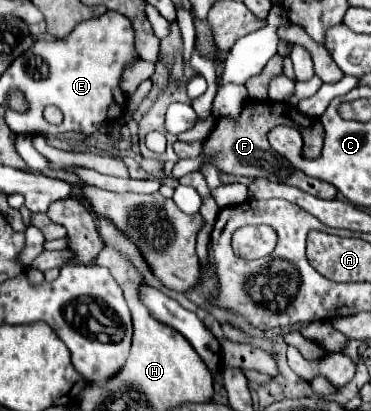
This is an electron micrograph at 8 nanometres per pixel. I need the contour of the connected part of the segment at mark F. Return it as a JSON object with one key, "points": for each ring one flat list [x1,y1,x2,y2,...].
{"points":[[247,99,243,103,243,109,241,109,237,119,219,117,215,121,209,137,203,141,201,157,209,159,209,165,217,167,223,173,245,175,245,177,267,177,269,181,279,181,279,183,299,187,299,189,303,189,315,197,321,197,321,199,335,199,337,189,333,185,319,181,319,179,313,179,313,177,307,177,305,173,293,169,293,165,287,159,283,159,281,155,277,155,277,151,271,149,271,145,267,141,267,131,275,125,281,125,281,123,297,127,303,135,305,147,323,147,323,135,325,133,323,133,323,125,319,119,301,115,301,111,291,103]]}

